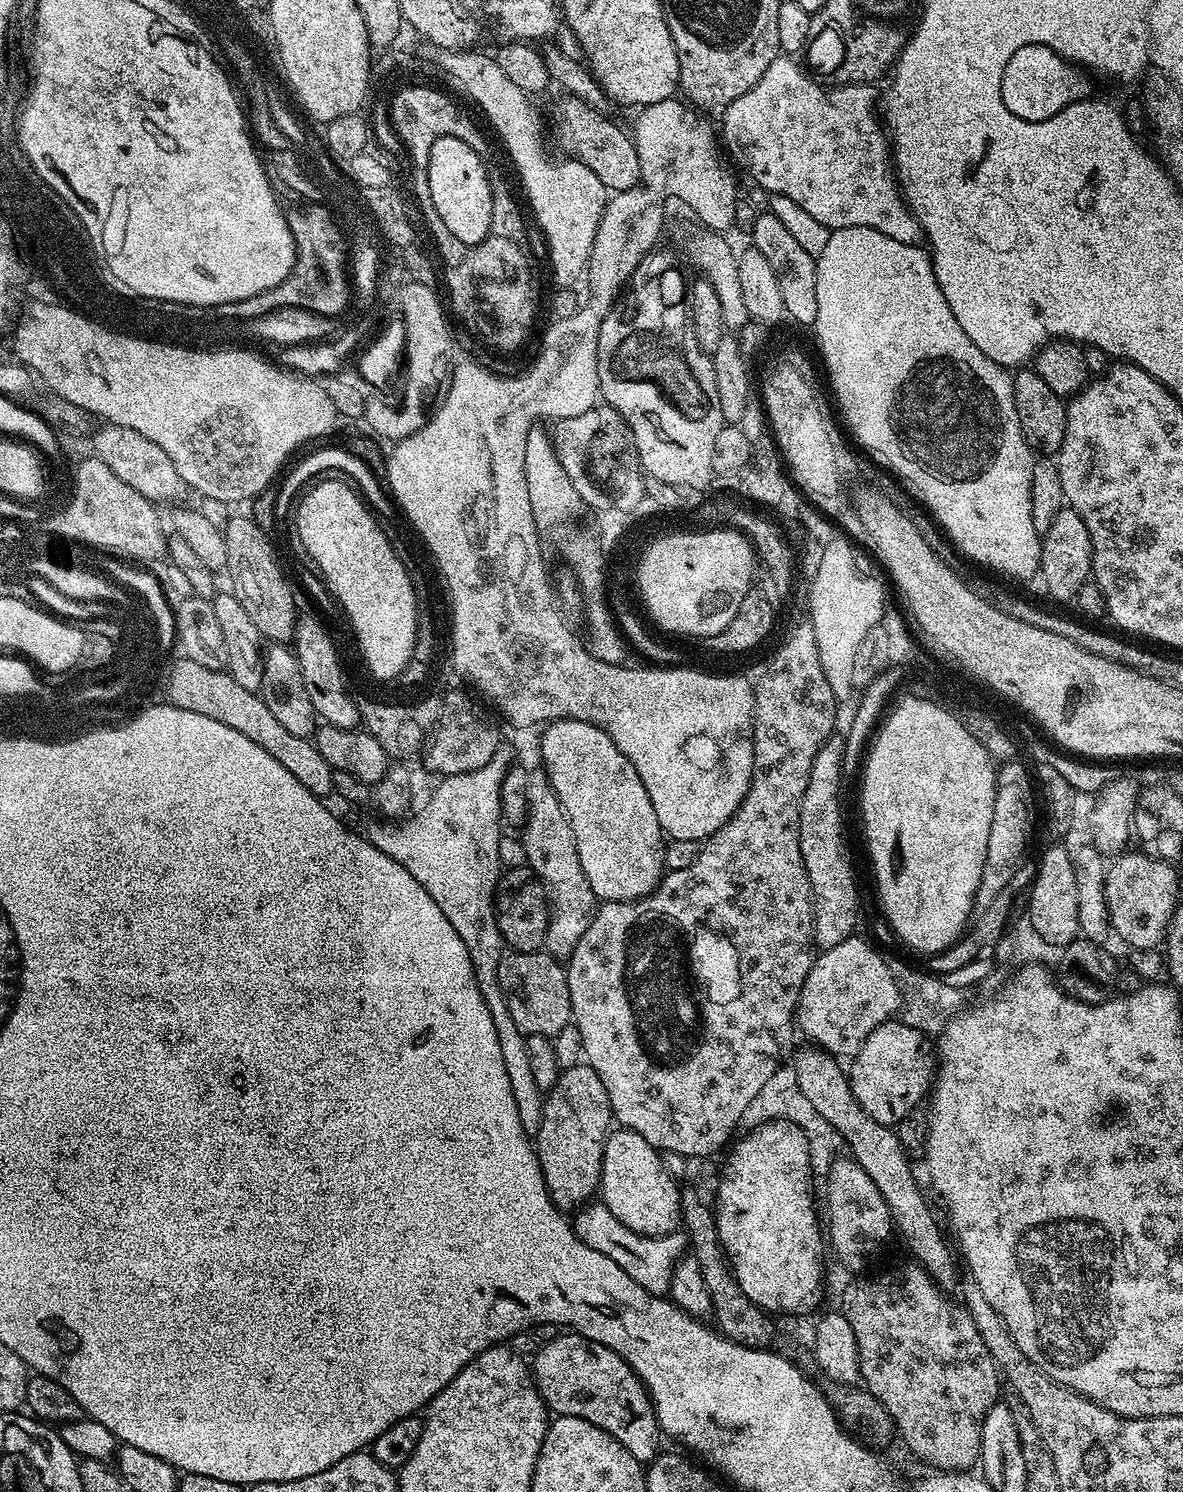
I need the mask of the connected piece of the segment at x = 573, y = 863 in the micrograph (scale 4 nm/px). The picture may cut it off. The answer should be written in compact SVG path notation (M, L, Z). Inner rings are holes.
M529 771L526 798L528 818L522 825L522 839L528 859L527 867L532 868L536 875L533 877L539 878L546 885L552 911L548 917L544 948L550 956L567 958L572 955L574 946L578 946L578 938L586 934L586 926L590 926L598 901L594 890L590 890L590 882L586 882L570 822L559 804L558 794L543 771Z

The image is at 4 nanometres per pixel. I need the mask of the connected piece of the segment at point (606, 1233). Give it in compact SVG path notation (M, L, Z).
M602 1202L585 1204L575 1216L571 1221L572 1229L579 1240L590 1246L590 1250L598 1250L598 1254L606 1254L606 1258L618 1262L618 1266L622 1266L622 1270L626 1270L626 1274L630 1274L630 1278L650 1294L664 1296L667 1293L674 1266L690 1248L687 1232L677 1230L665 1236L643 1236L630 1230L630 1226L622 1226L622 1222L618 1222Z

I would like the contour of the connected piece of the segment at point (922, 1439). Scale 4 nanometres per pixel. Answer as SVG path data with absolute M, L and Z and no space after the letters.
M908 1262L905 1268L896 1268L893 1272L884 1272L881 1276L872 1276L869 1280L856 1280L844 1288L844 1305L842 1311L854 1330L854 1342L858 1346L860 1359L860 1379L863 1387L871 1392L873 1398L882 1402L882 1406L890 1414L898 1436L904 1439L904 1444L920 1460L929 1464L929 1469L941 1472L966 1472L977 1467L982 1446L982 1422L986 1414L997 1403L996 1391L1002 1388L1002 1377L996 1367L994 1358L990 1358L990 1350L986 1350L986 1342L974 1326L974 1318L964 1309L963 1303L952 1301L953 1297L943 1292L932 1280L931 1274L915 1262Z

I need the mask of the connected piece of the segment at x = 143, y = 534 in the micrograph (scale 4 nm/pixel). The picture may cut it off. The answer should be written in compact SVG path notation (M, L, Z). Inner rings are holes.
M93 458L89 464L84 464L80 469L80 485L76 497L76 503L72 504L70 512L61 517L60 532L67 533L68 536L79 537L80 546L92 548L105 548L108 552L113 552L116 556L125 556L128 560L152 560L156 562L165 555L166 552L166 531L160 525L160 516L157 505L143 497L138 490L134 490L126 482L122 482L114 470L102 462Z

